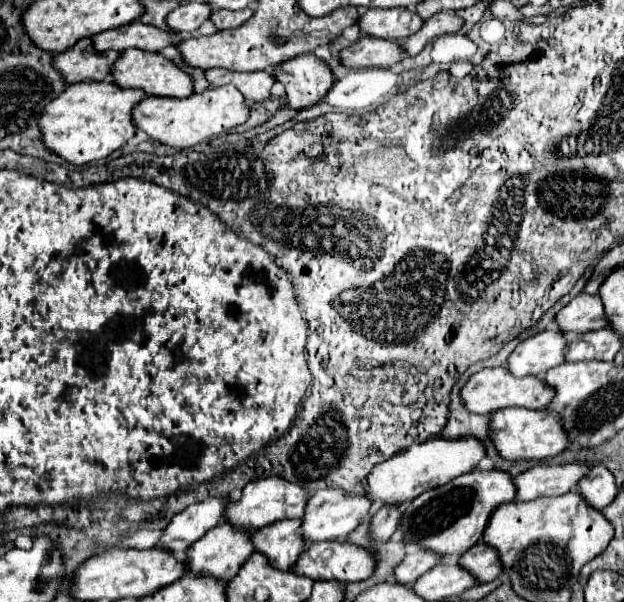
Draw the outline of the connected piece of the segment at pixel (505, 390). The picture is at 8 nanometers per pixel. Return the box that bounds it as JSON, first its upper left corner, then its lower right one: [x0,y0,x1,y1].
[461,366,553,414]

